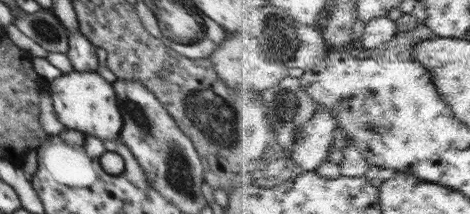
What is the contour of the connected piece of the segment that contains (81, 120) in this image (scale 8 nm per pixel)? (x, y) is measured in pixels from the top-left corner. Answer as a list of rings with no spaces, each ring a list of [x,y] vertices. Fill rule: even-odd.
[[[76,71],[62,74],[49,82],[56,118],[66,128],[82,131],[105,140],[119,137],[123,126],[122,112],[118,107],[113,85],[96,71]]]

